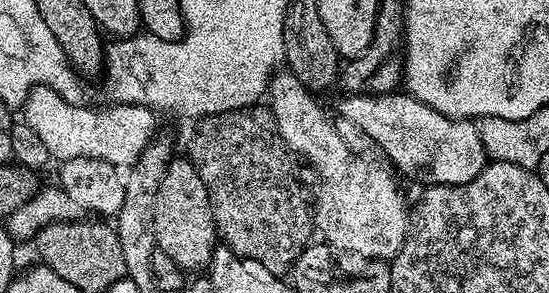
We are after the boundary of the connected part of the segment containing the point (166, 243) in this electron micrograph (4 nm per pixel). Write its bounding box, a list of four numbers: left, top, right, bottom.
[154,158,218,270]

